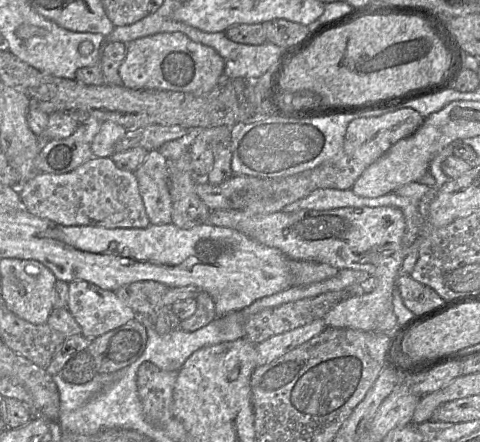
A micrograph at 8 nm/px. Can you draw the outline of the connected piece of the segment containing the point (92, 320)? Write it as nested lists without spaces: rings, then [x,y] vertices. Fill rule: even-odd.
[[[85,280],[69,283],[68,310],[81,326],[82,334],[93,339],[135,319],[137,314],[115,291],[105,290]]]

